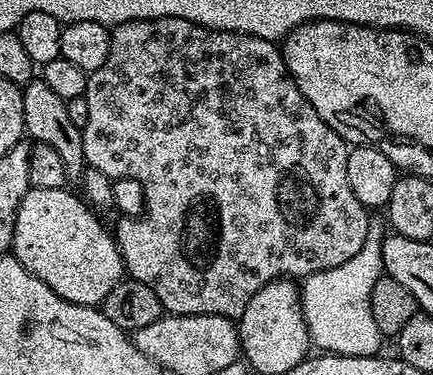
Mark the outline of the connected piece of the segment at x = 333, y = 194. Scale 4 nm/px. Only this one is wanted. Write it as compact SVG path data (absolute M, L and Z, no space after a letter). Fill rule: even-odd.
M148 18L147 20L125 21L121 25L112 27L111 47L107 54L107 60L103 62L102 67L87 76L87 86L83 97L87 100L87 127L84 130L75 128L75 124L71 124L71 120L67 117L67 101L61 99L48 87L42 80L34 80L28 86L22 89L23 96L23 120L25 121L25 134L28 135L33 142L42 142L48 144L54 152L58 153L63 159L65 165L65 173L70 179L75 180L82 177L82 171L86 166L93 167L110 179L133 179L140 182L141 191L144 193L145 212L139 218L123 218L118 217L117 230L115 229L115 237L117 239L117 249L121 251L121 260L124 269L127 271L128 277L139 284L145 284L151 288L152 292L158 296L161 301L162 308L170 314L218 314L224 318L240 319L243 308L247 308L247 304L251 300L251 296L255 296L255 292L259 292L261 286L265 286L274 280L303 280L309 274L315 272L323 272L327 268L339 268L339 264L347 264L347 260L351 260L351 256L355 256L355 252L359 252L359 248L363 248L363 244L367 240L367 236L371 232L369 226L370 211L363 204L359 204L359 200L355 200L355 192L351 192L351 184L347 184L347 156L351 149L350 143L335 133L334 130L321 117L319 112L315 112L315 108L311 108L311 104L303 96L303 92L299 92L299 88L295 84L293 75L289 73L287 64L283 60L277 42L268 42L265 38L259 36L251 36L250 34L232 34L226 30L208 30L199 24L195 24L191 20L183 20L182 18Z

